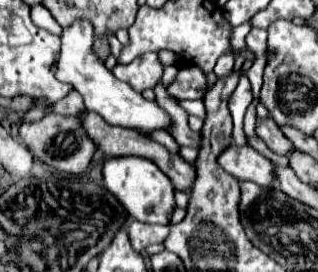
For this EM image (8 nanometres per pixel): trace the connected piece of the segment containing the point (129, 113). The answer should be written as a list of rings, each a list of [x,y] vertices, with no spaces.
[[[78,19],[70,27],[62,29],[62,51],[56,65],[56,79],[72,85],[76,89],[88,111],[94,111],[102,115],[102,119],[110,125],[120,125],[128,129],[140,129],[142,133],[154,131],[154,129],[166,129],[170,125],[170,117],[164,109],[158,107],[154,101],[146,101],[138,91],[134,91],[128,83],[114,77],[110,69],[106,69],[104,61],[94,53],[94,27],[92,23]]]

